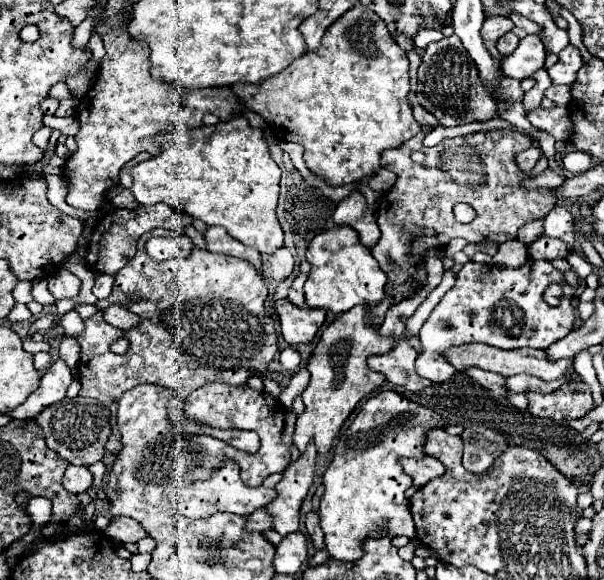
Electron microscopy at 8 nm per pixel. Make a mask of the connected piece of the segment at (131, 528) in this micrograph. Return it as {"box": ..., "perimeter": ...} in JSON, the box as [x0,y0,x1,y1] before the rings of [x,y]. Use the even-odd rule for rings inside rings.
{"box":[105,516,147,544],"perimeter":[[[119,516],[119,518],[113,518],[109,528],[105,530],[107,536],[111,536],[113,540],[121,542],[121,544],[127,544],[127,542],[139,542],[143,536],[147,536],[143,532],[143,526],[139,526],[139,522],[127,518],[127,516]]]}

